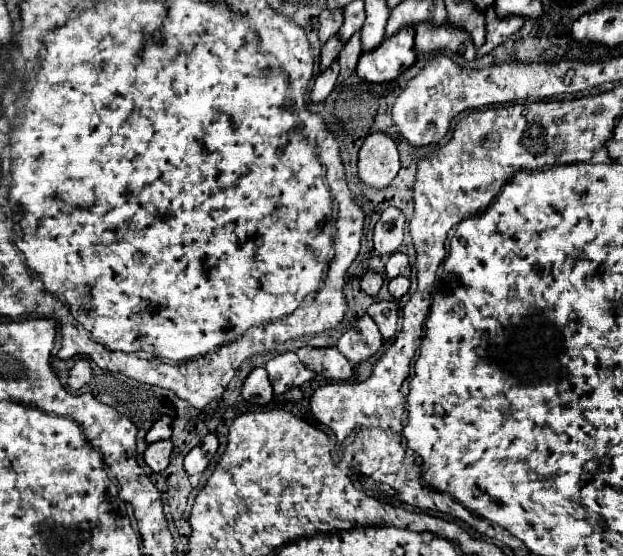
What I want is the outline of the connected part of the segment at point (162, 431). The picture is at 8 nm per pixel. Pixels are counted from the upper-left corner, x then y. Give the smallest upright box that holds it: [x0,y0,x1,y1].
[146,415,172,443]

